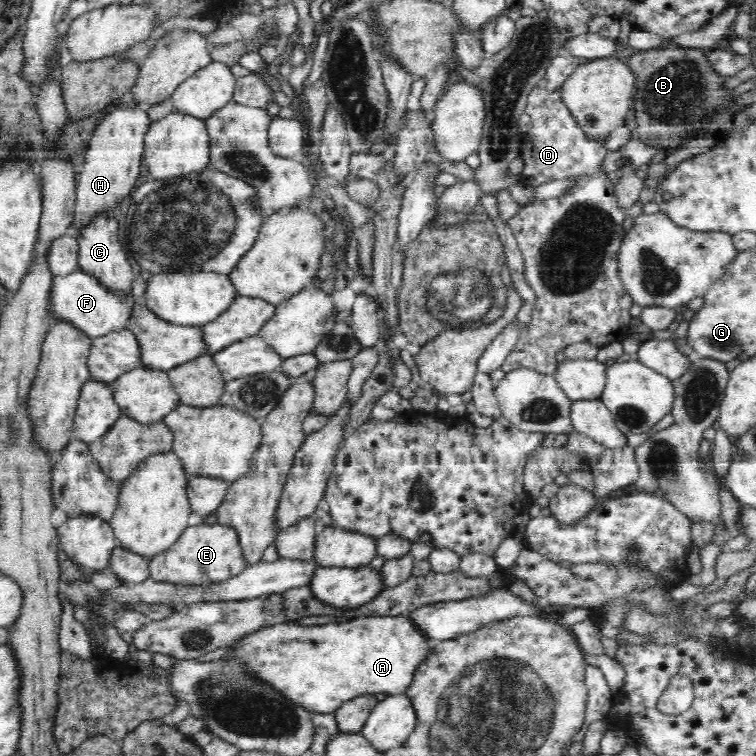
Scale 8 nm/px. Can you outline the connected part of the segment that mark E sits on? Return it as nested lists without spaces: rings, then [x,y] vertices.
[[[220,523],[186,526],[174,546],[150,559],[149,579],[155,582],[209,585],[241,574],[248,564],[244,559],[237,530]]]

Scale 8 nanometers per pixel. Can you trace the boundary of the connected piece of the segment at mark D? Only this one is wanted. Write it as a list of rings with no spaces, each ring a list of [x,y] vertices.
[[[570,53],[556,56],[550,62],[544,79],[528,96],[526,104],[525,113],[531,117],[532,125],[522,133],[521,159],[524,161],[524,168],[520,178],[532,187],[566,178],[577,178],[578,184],[570,188],[570,194],[562,193],[562,198],[556,197],[553,202],[534,201],[534,206],[526,205],[526,210],[522,206],[519,212],[507,221],[523,256],[524,278],[530,288],[534,289],[536,296],[530,323],[519,334],[501,367],[506,373],[530,368],[540,374],[553,374],[559,364],[556,361],[556,353],[569,344],[588,341],[602,347],[610,342],[622,342],[633,332],[630,327],[630,320],[633,318],[630,308],[635,302],[625,289],[618,270],[619,250],[626,236],[623,222],[628,212],[620,208],[614,195],[615,185],[610,183],[608,175],[602,171],[601,163],[609,151],[601,142],[591,141],[583,133],[566,105],[562,103],[562,86],[582,62],[584,60]]]

